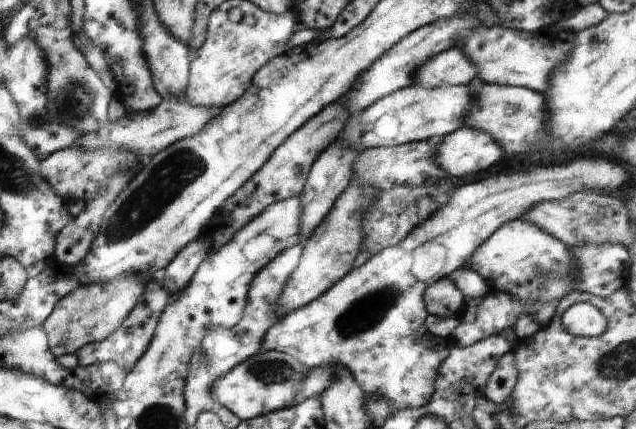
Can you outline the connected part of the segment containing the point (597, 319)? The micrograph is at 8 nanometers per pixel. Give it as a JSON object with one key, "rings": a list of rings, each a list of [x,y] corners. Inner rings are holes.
{"rings":[[[577,303],[563,312],[563,325],[573,336],[596,337],[606,331],[608,322],[593,304]]]}

